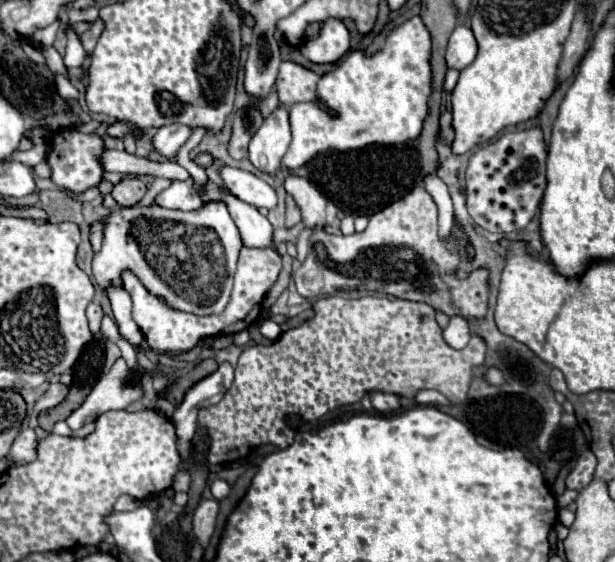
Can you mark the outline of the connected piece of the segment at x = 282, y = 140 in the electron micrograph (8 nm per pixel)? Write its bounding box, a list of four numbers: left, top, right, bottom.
[250,107,290,175]

